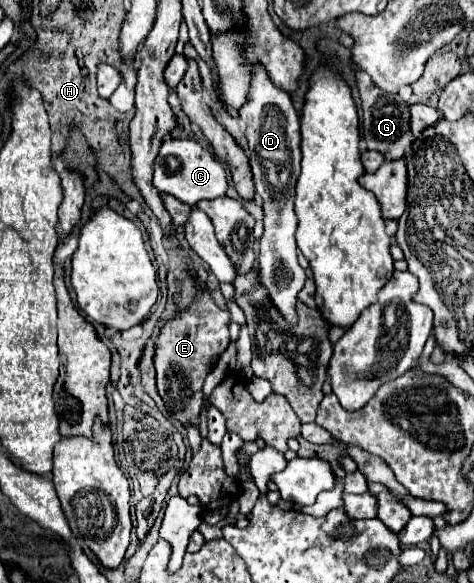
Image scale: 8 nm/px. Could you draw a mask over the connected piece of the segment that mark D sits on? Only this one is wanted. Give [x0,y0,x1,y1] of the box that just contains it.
[239,66,305,326]

